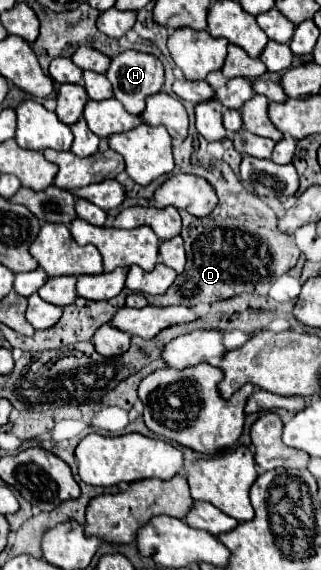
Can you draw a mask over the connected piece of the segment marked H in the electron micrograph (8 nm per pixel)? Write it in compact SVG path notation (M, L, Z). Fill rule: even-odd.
M132 49L112 59L106 77L114 87L114 97L134 115L140 115L146 97L158 93L164 85L162 63L154 55Z

